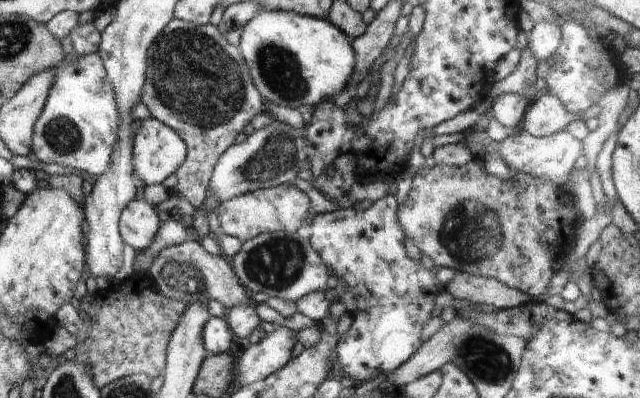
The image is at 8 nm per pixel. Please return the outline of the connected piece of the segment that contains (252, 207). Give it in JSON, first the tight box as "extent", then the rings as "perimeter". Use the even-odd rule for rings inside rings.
{"extent":[214,184,310,243],"perimeter":[[[280,184],[273,188],[258,188],[254,191],[224,200],[214,211],[220,221],[220,229],[226,235],[240,239],[242,243],[264,232],[286,230],[296,232],[308,220],[310,198],[290,184]]]}

